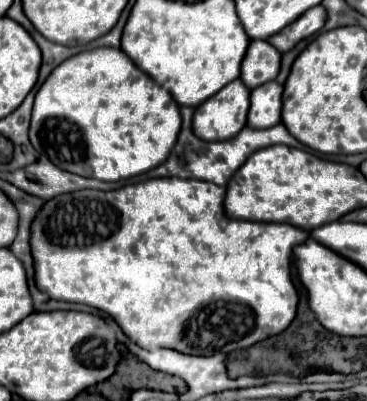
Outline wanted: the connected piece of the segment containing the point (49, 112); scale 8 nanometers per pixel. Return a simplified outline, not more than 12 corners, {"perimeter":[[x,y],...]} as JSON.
{"perimeter":[[121,49],[81,51],[35,95],[29,139],[63,171],[163,163],[179,105]]}

